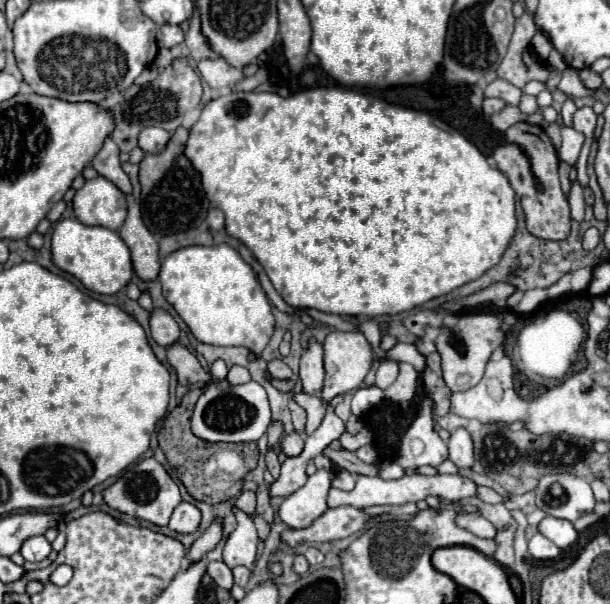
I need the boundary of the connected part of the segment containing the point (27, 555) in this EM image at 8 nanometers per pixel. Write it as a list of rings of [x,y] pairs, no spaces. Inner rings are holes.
[[[44,536],[28,538],[28,540],[24,540],[24,544],[20,548],[22,558],[28,560],[28,562],[40,562],[40,560],[48,558],[50,552],[52,552],[52,546],[50,546],[50,542]]]

